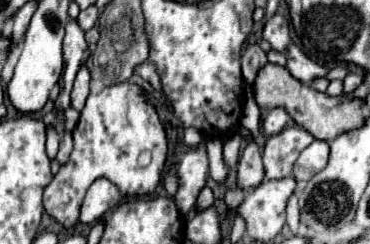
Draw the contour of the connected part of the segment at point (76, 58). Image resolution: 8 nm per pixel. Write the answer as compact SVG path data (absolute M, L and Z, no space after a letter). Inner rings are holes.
M71 20L65 28L65 38L63 38L65 68L63 68L63 88L61 88L61 94L55 102L57 110L63 110L63 108L69 106L69 94L71 94L71 88L73 88L75 74L85 64L85 60L89 58L89 48L87 48L83 34L85 32L79 28L79 24L75 20Z

